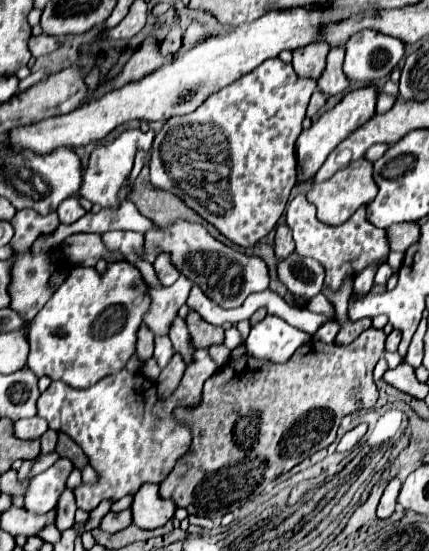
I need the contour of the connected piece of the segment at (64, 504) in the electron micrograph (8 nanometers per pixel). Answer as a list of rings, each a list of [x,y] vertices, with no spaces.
[[[68,488],[65,489],[60,496],[55,509],[57,510],[56,527],[61,531],[71,528],[75,523],[74,517],[77,510],[72,490],[69,490]]]

